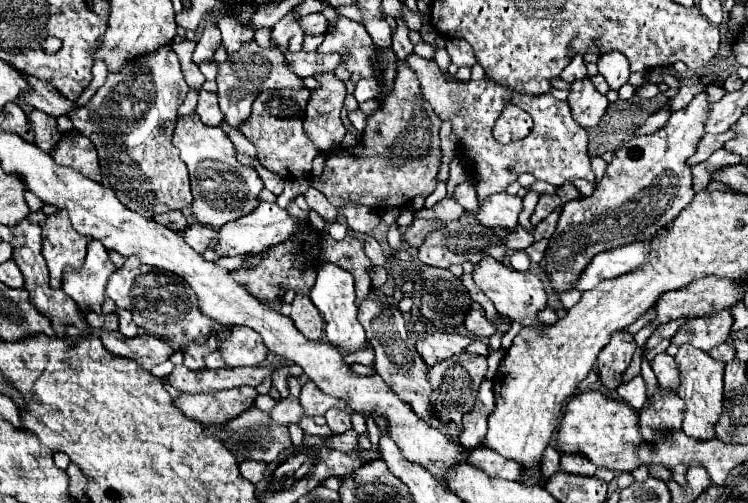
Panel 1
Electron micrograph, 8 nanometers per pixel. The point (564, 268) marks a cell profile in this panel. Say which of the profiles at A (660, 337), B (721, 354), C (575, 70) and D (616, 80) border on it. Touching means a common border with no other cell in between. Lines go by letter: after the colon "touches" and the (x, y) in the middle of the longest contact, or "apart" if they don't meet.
A: apart
B: apart
C: apart
D: apart

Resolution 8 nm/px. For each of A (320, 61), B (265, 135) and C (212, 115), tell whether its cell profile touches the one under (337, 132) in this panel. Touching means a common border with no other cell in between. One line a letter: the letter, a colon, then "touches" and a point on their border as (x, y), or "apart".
A: touches (323, 72)
B: touches (304, 127)
C: apart

